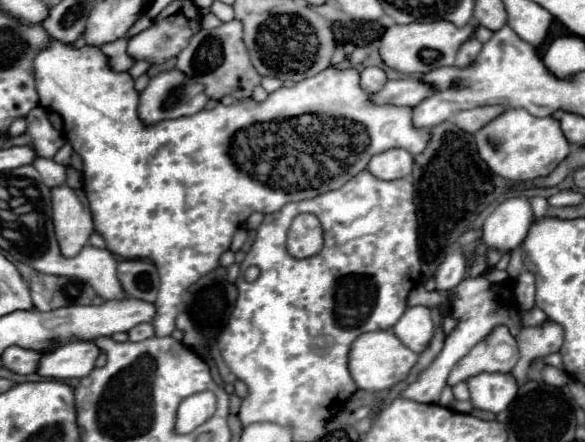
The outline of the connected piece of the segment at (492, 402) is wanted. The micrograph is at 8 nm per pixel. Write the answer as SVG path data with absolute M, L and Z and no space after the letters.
M511 373L473 375L465 383L471 391L471 403L477 409L485 409L491 413L505 411L519 391L519 385Z

